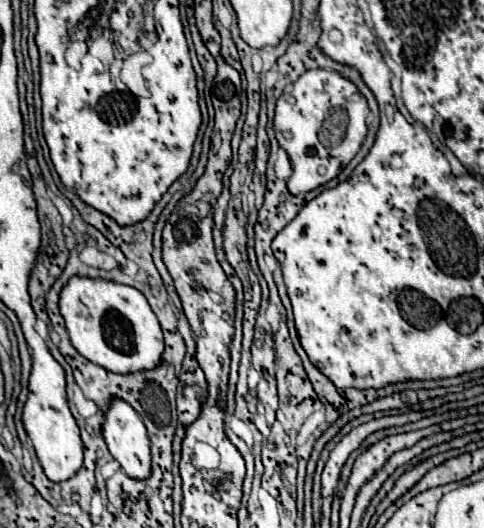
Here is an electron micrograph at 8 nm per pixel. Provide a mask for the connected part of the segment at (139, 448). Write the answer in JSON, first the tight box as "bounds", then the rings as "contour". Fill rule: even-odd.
{"bounds":[102,400,152,480],"contour":[[[114,400],[114,404],[106,410],[106,420],[102,424],[102,434],[104,440],[108,444],[110,454],[114,456],[114,460],[120,462],[122,470],[136,480],[146,480],[150,476],[152,470],[152,458],[150,458],[150,438],[146,434],[146,426],[144,422],[138,418],[136,410],[122,402],[122,400]]]}

